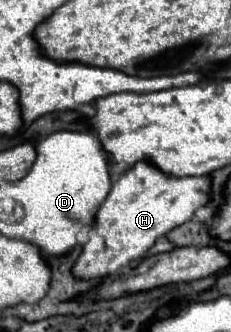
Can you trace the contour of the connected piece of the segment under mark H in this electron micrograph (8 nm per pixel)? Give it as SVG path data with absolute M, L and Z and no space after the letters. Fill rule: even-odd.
M140 161L126 173L122 173L114 183L94 215L94 225L90 227L90 239L82 247L80 257L72 267L76 279L98 279L104 275L114 275L122 267L140 259L158 237L166 235L170 229L190 221L200 205L206 205L210 197L210 177L164 177L154 165Z

